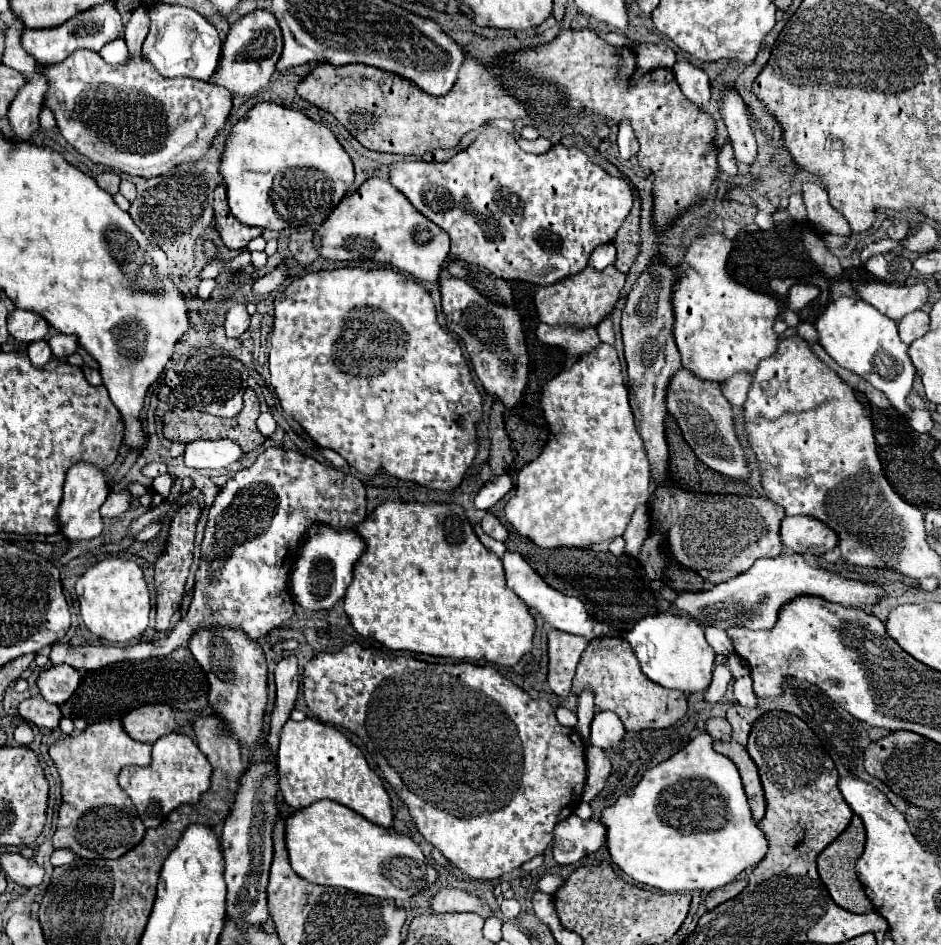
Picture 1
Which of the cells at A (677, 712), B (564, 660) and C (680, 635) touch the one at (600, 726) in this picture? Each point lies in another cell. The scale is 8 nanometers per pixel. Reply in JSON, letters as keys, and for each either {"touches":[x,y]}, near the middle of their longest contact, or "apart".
{"A":{"touches":[617,717]},"B":"apart","C":"apart"}

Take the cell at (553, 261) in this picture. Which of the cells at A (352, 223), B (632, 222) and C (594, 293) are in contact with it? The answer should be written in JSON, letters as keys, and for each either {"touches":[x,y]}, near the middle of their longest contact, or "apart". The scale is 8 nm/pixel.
{"A":{"touches":[424,215]},"B":{"touches":[626,217]},"C":{"touches":[556,281]}}

